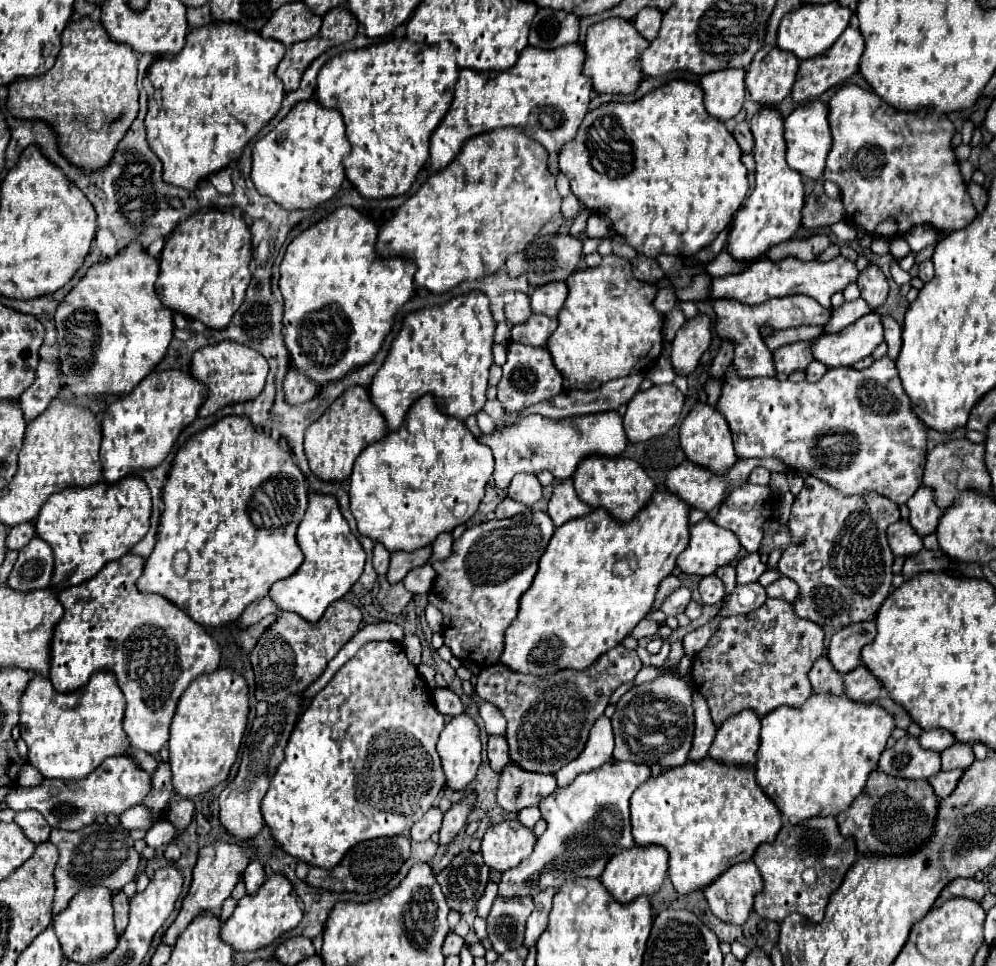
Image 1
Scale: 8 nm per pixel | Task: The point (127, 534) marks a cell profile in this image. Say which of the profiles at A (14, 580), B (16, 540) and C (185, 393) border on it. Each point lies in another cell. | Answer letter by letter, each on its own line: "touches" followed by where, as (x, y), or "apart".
A: touches (52, 555)
B: touches (34, 527)
C: touches (119, 479)

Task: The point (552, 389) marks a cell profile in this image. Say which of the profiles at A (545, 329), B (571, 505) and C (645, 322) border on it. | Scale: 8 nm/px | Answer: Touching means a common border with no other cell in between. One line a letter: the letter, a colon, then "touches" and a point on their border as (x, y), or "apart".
A: touches (527, 344)
B: apart
C: touches (556, 366)

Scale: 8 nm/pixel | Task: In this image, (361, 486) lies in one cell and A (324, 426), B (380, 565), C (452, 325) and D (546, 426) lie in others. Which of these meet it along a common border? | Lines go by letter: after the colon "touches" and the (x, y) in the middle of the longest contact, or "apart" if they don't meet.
A: touches (361, 452)
B: touches (383, 545)
C: touches (434, 403)
D: touches (491, 452)

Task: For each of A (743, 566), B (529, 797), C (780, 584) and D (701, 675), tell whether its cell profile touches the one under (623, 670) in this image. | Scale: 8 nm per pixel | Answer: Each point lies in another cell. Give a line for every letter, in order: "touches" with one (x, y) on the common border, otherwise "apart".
A: apart
B: touches (530, 771)
C: apart
D: apart

